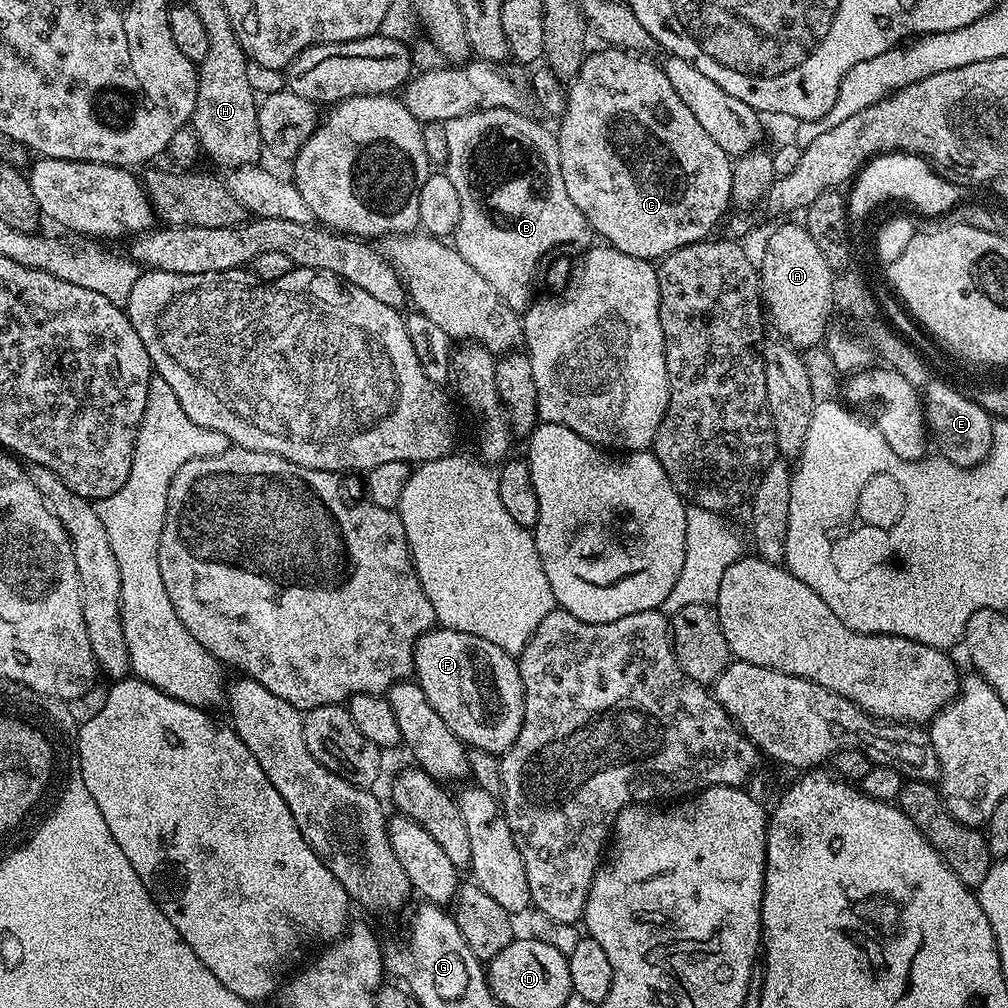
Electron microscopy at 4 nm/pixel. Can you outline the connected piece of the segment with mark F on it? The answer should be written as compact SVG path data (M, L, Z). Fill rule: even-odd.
M437 626L418 637L412 663L415 683L430 698L430 706L469 749L503 754L518 738L524 717L524 687L513 653L486 642L486 638Z

